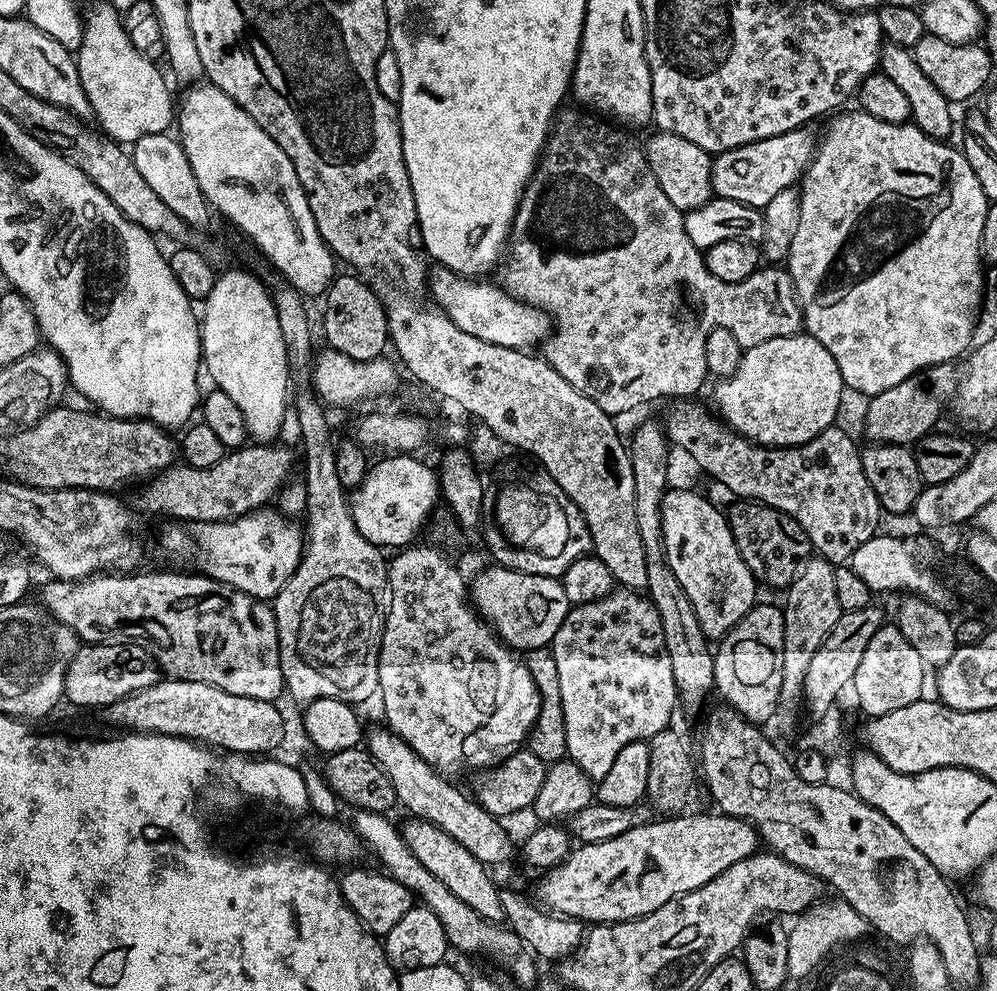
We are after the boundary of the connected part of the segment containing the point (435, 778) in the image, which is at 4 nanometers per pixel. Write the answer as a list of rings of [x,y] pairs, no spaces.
[[[380,726],[377,732],[372,732],[369,736],[367,733],[366,751],[372,755],[372,761],[384,771],[386,778],[390,778],[397,805],[401,809],[404,807],[409,817],[430,822],[438,826],[438,830],[446,830],[446,834],[450,834],[454,842],[466,846],[466,850],[470,850],[470,854],[474,854],[474,858],[478,858],[486,866],[504,864],[511,858],[512,840],[508,837],[507,830],[500,825],[503,823],[491,816],[469,793],[467,796],[462,789],[455,788],[444,777],[447,775],[418,758],[418,754],[414,754],[414,750],[410,750],[410,746],[406,746],[406,742],[389,732],[387,727]]]

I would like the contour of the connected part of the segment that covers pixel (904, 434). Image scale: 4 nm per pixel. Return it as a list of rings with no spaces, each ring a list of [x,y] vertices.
[[[955,363],[936,364],[933,368],[926,368],[916,372],[906,382],[898,382],[898,386],[890,386],[882,394],[871,397],[867,401],[868,409],[864,412],[864,432],[869,436],[872,444],[902,444],[912,446],[931,433],[940,420],[940,404],[947,405],[956,395],[956,387],[960,384],[961,373]]]

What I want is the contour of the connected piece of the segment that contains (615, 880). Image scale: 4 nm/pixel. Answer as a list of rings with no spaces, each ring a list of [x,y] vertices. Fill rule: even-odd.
[[[687,814],[669,815],[667,818],[656,818],[651,822],[640,824],[636,828],[626,830],[626,834],[618,834],[618,838],[606,838],[606,842],[594,842],[593,844],[580,844],[573,847],[568,853],[567,858],[556,868],[547,869],[543,873],[544,876],[540,880],[540,885],[536,888],[535,899],[539,901],[543,907],[550,912],[558,912],[562,916],[573,916],[576,920],[582,920],[589,925],[613,924],[614,922],[622,922],[623,920],[633,920],[634,918],[642,918],[646,914],[650,914],[654,910],[658,910],[658,906],[666,906],[666,902],[670,902],[675,896],[686,894],[690,890],[698,890],[702,886],[706,886],[706,882],[710,882],[714,878],[718,878],[718,874],[722,874],[722,870],[730,870],[730,866],[734,866],[734,862],[742,862],[742,858],[753,856],[758,851],[758,837],[755,828],[745,820],[739,820],[733,816],[723,814],[715,814],[716,816],[686,816]]]

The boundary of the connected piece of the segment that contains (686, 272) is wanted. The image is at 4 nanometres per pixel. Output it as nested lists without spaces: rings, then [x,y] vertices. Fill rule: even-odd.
[[[564,110],[564,111],[561,111],[561,112],[560,112],[560,113],[559,113],[559,115],[557,115],[557,117],[556,117],[556,119],[555,119],[555,121],[554,121],[554,123],[553,123],[553,125],[552,125],[552,130],[551,130],[551,133],[550,133],[550,135],[549,135],[549,138],[548,138],[548,143],[547,143],[547,144],[545,144],[545,146],[544,146],[544,150],[543,150],[543,153],[542,153],[542,155],[541,155],[541,157],[540,157],[540,162],[539,162],[539,164],[537,164],[537,165],[536,165],[536,174],[535,174],[535,176],[533,176],[533,177],[532,177],[532,179],[531,179],[531,180],[529,180],[529,182],[528,182],[528,184],[527,184],[527,185],[526,185],[526,186],[525,186],[525,188],[524,188],[524,197],[522,197],[522,198],[521,198],[521,200],[520,200],[520,205],[519,205],[519,206],[518,206],[518,210],[517,210],[517,211],[516,211],[516,217],[514,217],[514,218],[513,218],[513,220],[512,220],[512,230],[511,230],[511,233],[510,233],[510,243],[509,243],[509,244],[508,244],[508,245],[507,245],[507,248],[506,248],[506,259],[505,259],[505,260],[504,260],[504,261],[503,261],[503,264],[502,264],[502,269],[503,269],[503,268],[504,268],[504,273],[502,273],[502,274],[501,274],[501,276],[500,276],[500,280],[501,280],[501,281],[500,281],[500,280],[499,280],[499,283],[500,283],[500,284],[501,284],[501,285],[502,285],[502,287],[503,287],[503,289],[504,289],[504,291],[505,291],[505,292],[507,292],[507,293],[508,293],[508,295],[509,295],[509,296],[512,296],[512,297],[513,297],[513,298],[515,298],[515,300],[521,300],[521,301],[522,301],[522,302],[523,302],[523,303],[524,303],[524,304],[529,304],[529,305],[530,305],[530,306],[534,306],[534,307],[535,307],[535,308],[539,308],[539,309],[540,309],[540,311],[541,311],[541,312],[546,312],[546,313],[548,313],[548,315],[549,315],[549,316],[551,316],[551,317],[552,317],[552,319],[553,319],[553,321],[554,321],[554,332],[555,332],[555,334],[552,334],[552,335],[549,335],[549,337],[548,337],[548,339],[547,339],[547,340],[545,340],[545,341],[544,341],[544,343],[543,343],[543,345],[542,345],[542,356],[543,356],[543,359],[545,359],[545,360],[547,360],[547,362],[548,362],[548,364],[549,364],[549,365],[550,365],[550,366],[554,366],[554,370],[558,370],[558,374],[562,374],[562,378],[566,378],[566,382],[570,382],[570,386],[574,386],[574,390],[578,390],[578,394],[586,394],[586,398],[590,398],[590,402],[598,402],[598,406],[602,406],[602,410],[603,410],[603,411],[604,411],[604,413],[605,413],[605,414],[606,414],[606,415],[608,415],[608,416],[611,416],[611,417],[613,417],[613,418],[620,418],[620,415],[622,415],[622,414],[623,414],[623,412],[632,412],[632,411],[634,411],[634,410],[635,410],[635,408],[640,408],[640,407],[642,407],[642,406],[643,406],[643,404],[648,404],[648,403],[650,403],[650,402],[651,402],[651,400],[660,400],[660,399],[662,399],[662,398],[663,398],[663,396],[676,396],[676,397],[672,397],[672,398],[692,398],[692,397],[695,397],[695,396],[692,396],[692,395],[694,395],[694,394],[695,394],[695,392],[696,392],[696,391],[698,391],[698,390],[699,390],[699,388],[700,388],[700,387],[702,387],[702,386],[703,386],[703,384],[704,384],[704,379],[706,379],[706,380],[708,380],[708,379],[709,379],[709,376],[710,376],[710,375],[709,375],[709,373],[708,373],[708,368],[707,368],[707,364],[706,364],[706,353],[705,353],[705,349],[706,349],[706,338],[707,338],[707,336],[708,336],[708,335],[709,335],[709,334],[710,334],[710,332],[711,332],[711,330],[712,330],[712,328],[725,328],[725,329],[726,329],[726,330],[730,330],[730,332],[731,332],[731,334],[734,334],[734,336],[735,336],[735,338],[736,338],[736,339],[737,339],[737,340],[738,340],[738,342],[739,342],[739,343],[740,343],[740,344],[741,344],[741,346],[742,346],[742,348],[743,348],[743,349],[745,349],[745,348],[753,348],[753,347],[754,347],[754,346],[758,346],[758,342],[770,342],[770,338],[786,338],[786,337],[787,337],[787,336],[794,336],[794,335],[797,335],[797,333],[799,333],[799,332],[800,332],[800,331],[801,331],[801,328],[802,328],[802,317],[801,317],[801,314],[800,314],[800,303],[799,303],[799,302],[798,302],[798,298],[797,298],[797,297],[796,297],[796,291],[795,291],[795,290],[794,290],[794,282],[793,282],[793,281],[792,281],[792,276],[791,276],[791,275],[790,275],[790,274],[789,274],[789,273],[788,273],[788,270],[787,270],[787,267],[784,267],[784,266],[764,266],[764,267],[761,267],[761,268],[760,268],[760,269],[759,269],[759,270],[758,270],[758,271],[756,271],[756,272],[755,272],[755,273],[754,273],[754,274],[750,274],[750,278],[746,278],[746,279],[745,279],[745,280],[743,280],[743,281],[742,281],[742,282],[722,282],[722,278],[718,278],[718,277],[717,277],[717,276],[715,276],[715,275],[714,275],[714,274],[710,274],[710,270],[709,270],[709,269],[708,269],[708,267],[707,267],[707,266],[706,266],[706,262],[705,262],[705,261],[704,261],[704,252],[703,252],[703,251],[702,251],[702,249],[700,249],[700,248],[699,248],[699,247],[698,247],[698,246],[694,246],[694,242],[690,242],[690,238],[689,238],[689,236],[687,236],[687,234],[686,234],[686,226],[685,226],[685,225],[684,225],[684,213],[683,213],[683,212],[680,212],[680,211],[679,211],[679,210],[678,210],[678,206],[674,206],[674,202],[670,202],[670,198],[666,198],[666,193],[664,193],[664,191],[662,191],[662,186],[658,186],[658,178],[654,178],[654,170],[650,170],[650,166],[649,166],[649,165],[648,165],[648,163],[647,163],[647,162],[646,162],[646,154],[645,154],[645,153],[644,153],[644,149],[643,149],[643,147],[642,147],[642,144],[641,144],[641,141],[640,141],[640,140],[639,140],[639,139],[638,139],[638,140],[637,140],[637,141],[636,141],[636,140],[635,140],[635,138],[634,138],[634,137],[632,137],[632,136],[631,136],[631,134],[632,134],[632,135],[633,135],[633,133],[632,133],[632,132],[631,132],[631,131],[628,131],[628,130],[625,130],[625,129],[624,129],[624,128],[623,128],[623,127],[620,127],[620,126],[617,126],[617,125],[616,125],[616,124],[615,124],[615,123],[612,123],[612,122],[609,122],[609,121],[608,121],[608,120],[607,120],[607,119],[604,119],[604,118],[601,118],[601,117],[600,117],[600,116],[599,116],[599,115],[596,115],[596,114],[589,114],[589,113],[588,113],[588,112],[587,112],[587,111],[584,111],[584,112],[567,112],[567,110]]]

